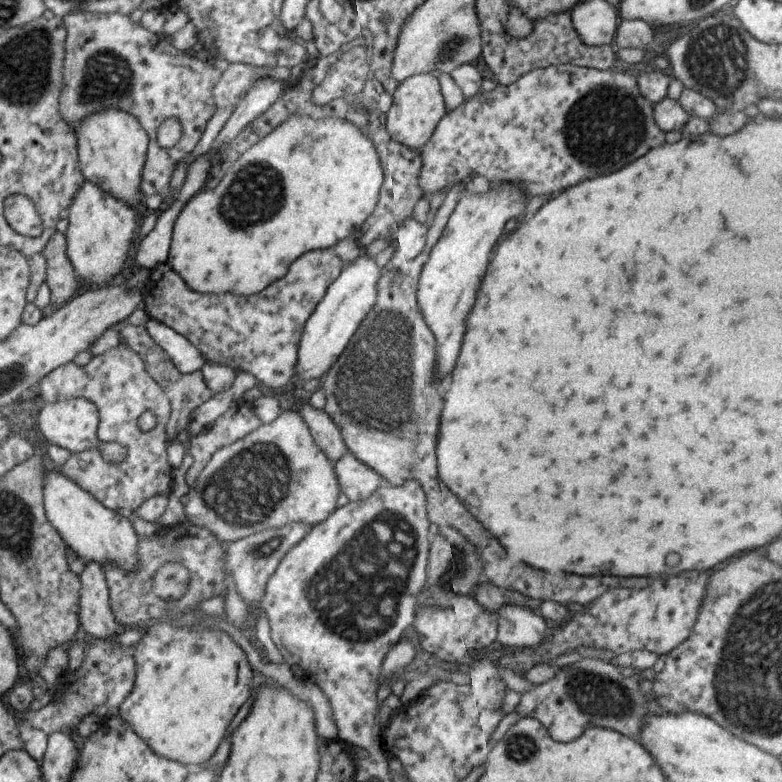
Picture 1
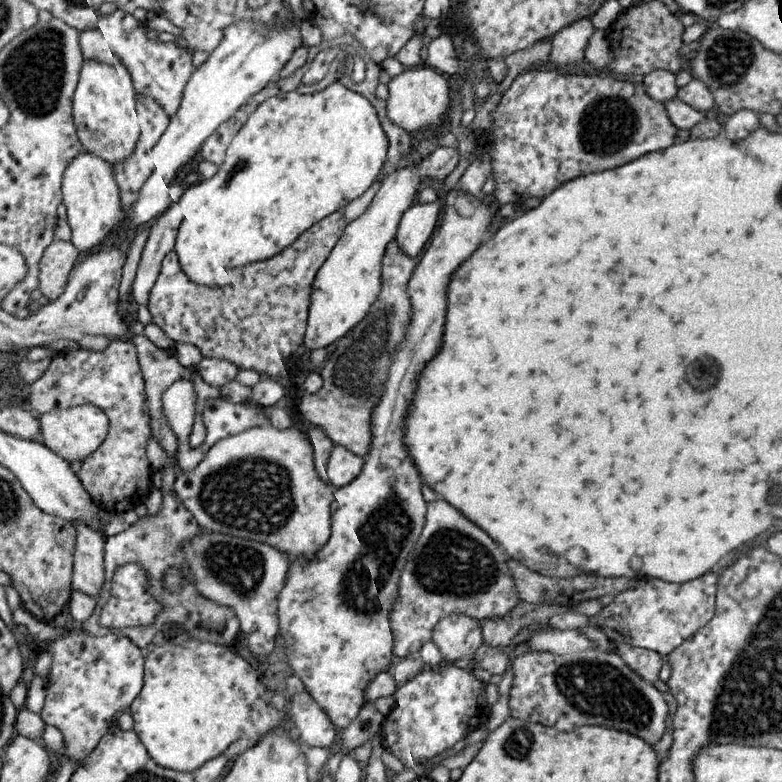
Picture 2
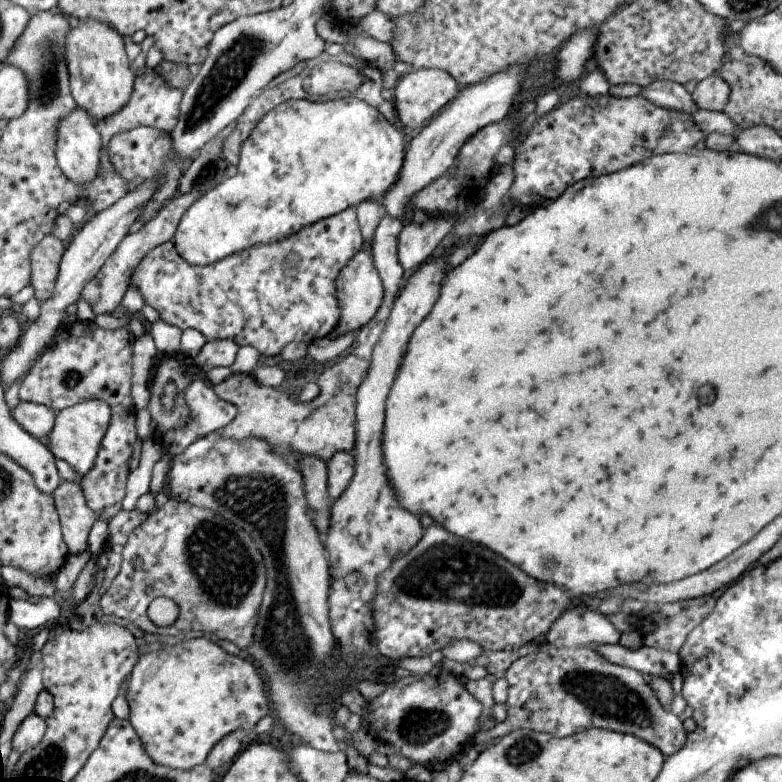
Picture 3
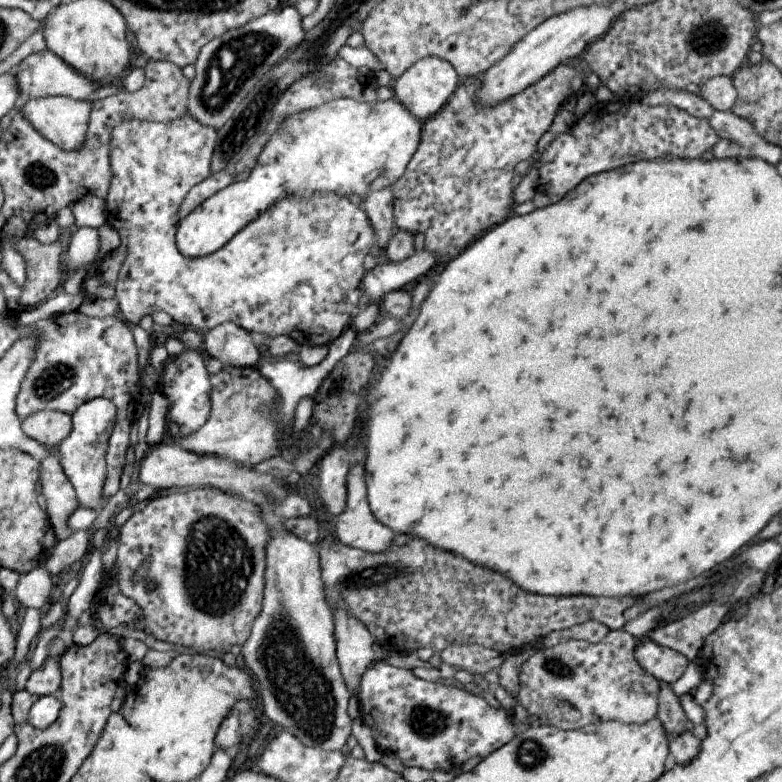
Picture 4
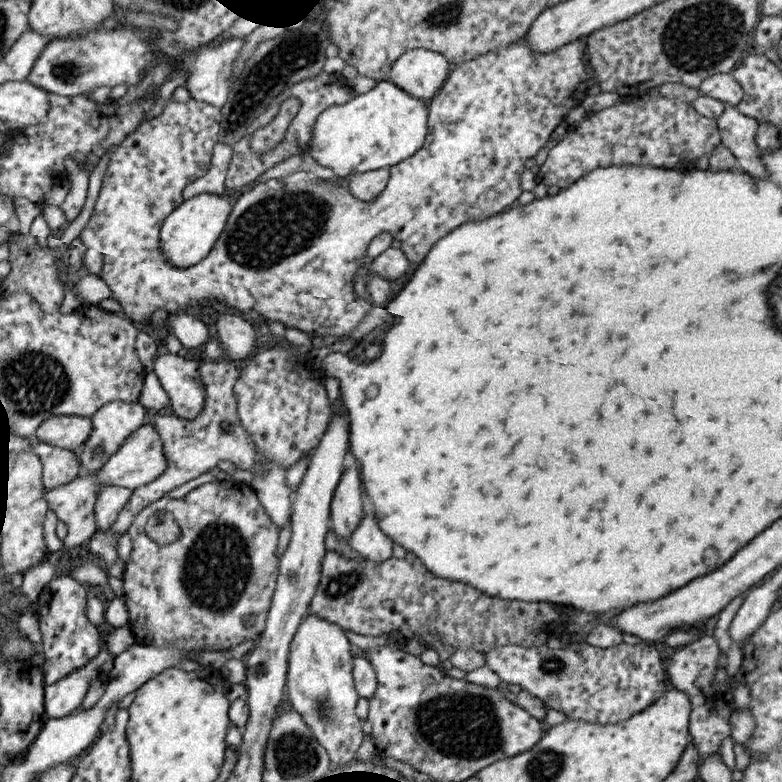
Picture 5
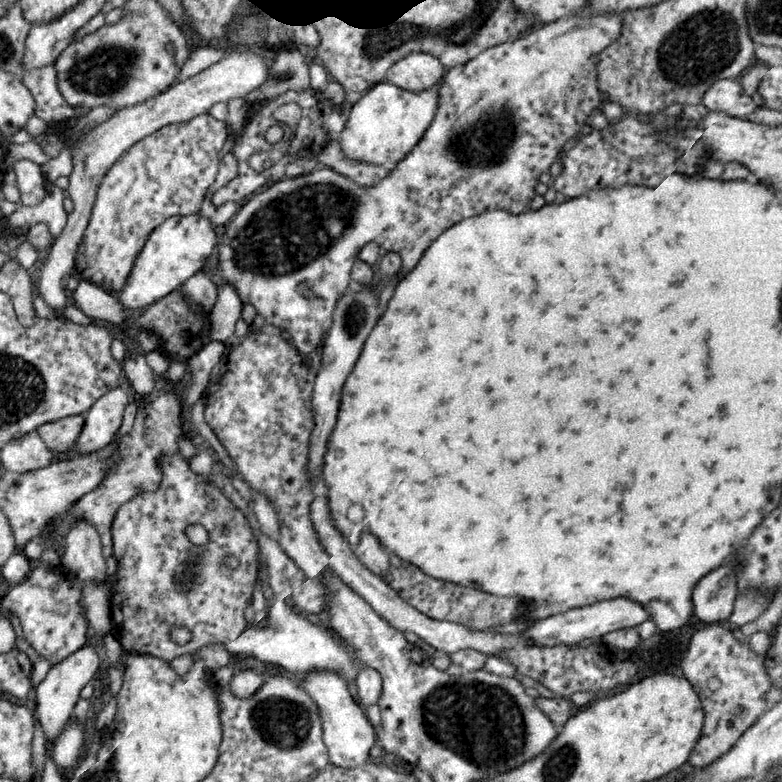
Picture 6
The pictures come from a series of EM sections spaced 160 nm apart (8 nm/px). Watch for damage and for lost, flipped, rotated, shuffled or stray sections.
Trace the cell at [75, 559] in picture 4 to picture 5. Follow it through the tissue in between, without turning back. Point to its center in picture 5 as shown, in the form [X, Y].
[196, 446]

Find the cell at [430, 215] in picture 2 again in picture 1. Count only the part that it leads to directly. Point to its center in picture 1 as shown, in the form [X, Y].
[409, 237]

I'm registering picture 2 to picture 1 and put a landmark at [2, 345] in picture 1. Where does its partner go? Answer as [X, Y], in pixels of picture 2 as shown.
[4, 346]

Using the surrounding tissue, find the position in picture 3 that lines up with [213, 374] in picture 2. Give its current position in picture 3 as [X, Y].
[210, 366]

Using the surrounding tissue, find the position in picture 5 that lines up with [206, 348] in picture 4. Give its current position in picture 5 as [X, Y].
[215, 350]

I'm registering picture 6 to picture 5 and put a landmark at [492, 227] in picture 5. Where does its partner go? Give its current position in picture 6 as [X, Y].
[493, 237]

